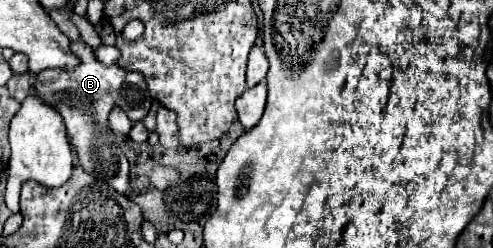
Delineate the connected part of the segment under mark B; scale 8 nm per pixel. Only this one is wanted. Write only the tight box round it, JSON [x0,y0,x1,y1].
[32,40,152,194]

